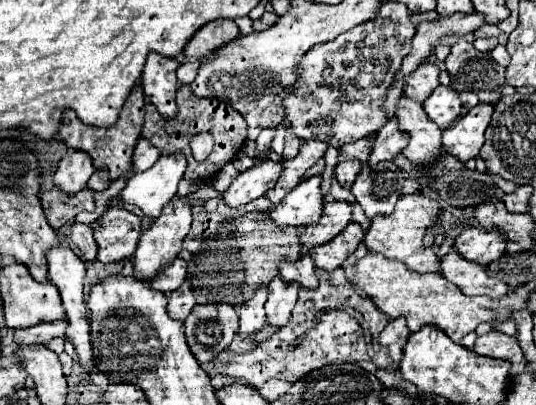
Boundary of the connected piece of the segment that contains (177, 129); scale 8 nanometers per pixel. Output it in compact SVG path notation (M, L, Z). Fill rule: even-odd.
M182 85L176 93L176 103L178 103L178 117L166 121L164 117L160 117L160 113L156 111L156 107L152 103L146 105L146 121L144 121L144 129L142 129L142 137L148 139L154 147L160 149L162 155L174 153L174 151L184 151L188 157L188 169L184 173L186 179L200 179L200 181L208 181L212 177L216 177L216 173L230 163L236 153L244 147L246 143L246 129L244 129L244 119L240 117L240 113L236 113L230 105L224 105L222 101L216 99L206 99L206 97L196 97L192 93L192 89L188 85ZM198 133L212 133L214 137L214 149L208 155L208 159L204 163L198 163L192 153L190 153L190 139Z

